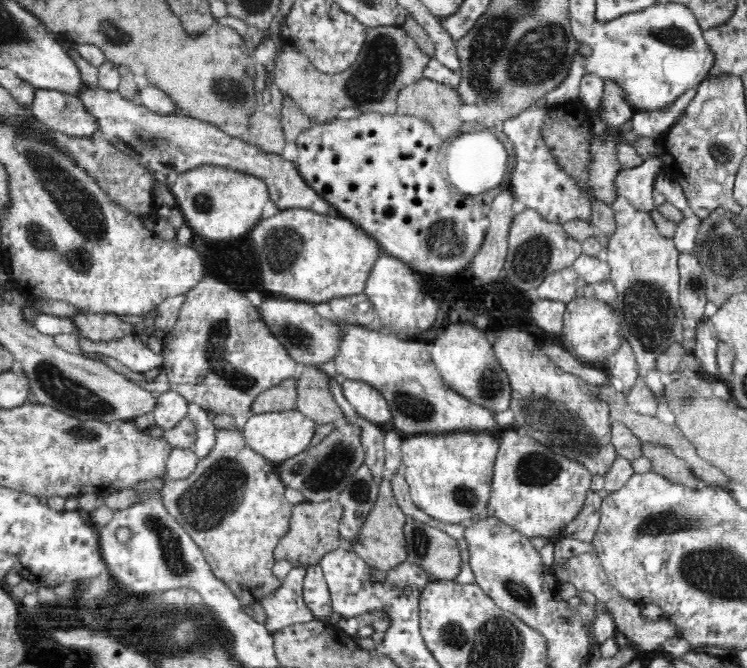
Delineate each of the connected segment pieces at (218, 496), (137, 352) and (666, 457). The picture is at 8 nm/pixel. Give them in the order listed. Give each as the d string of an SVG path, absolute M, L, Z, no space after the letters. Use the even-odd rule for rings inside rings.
M218 429L212 452L203 460L188 478L172 480L166 478L161 494L162 504L186 530L205 558L213 576L233 592L242 609L255 602L261 602L280 588L283 580L272 573L275 564L274 550L289 530L293 504L285 497L284 483L278 477L277 464L264 459L251 450L242 432Z
M76 334L76 337L80 343L88 343L88 351L104 351L106 354L114 355L118 361L130 367L130 370L143 373L163 364L163 356L146 347L140 338L130 336L118 341L91 342L87 338L81 338L79 334Z
M646 441L642 443L642 452L643 456L651 461L651 470L671 482L694 489L704 486L704 483L694 475L690 464L675 455L670 447L660 445L658 442Z

